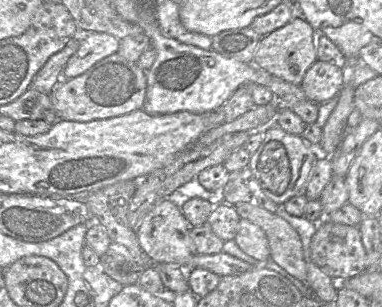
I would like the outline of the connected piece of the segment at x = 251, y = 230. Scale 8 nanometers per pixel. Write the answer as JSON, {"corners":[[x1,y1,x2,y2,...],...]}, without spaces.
{"corners":[[240,218,238,231,234,240,243,252,257,261,266,262,270,259,267,236,257,224]]}

